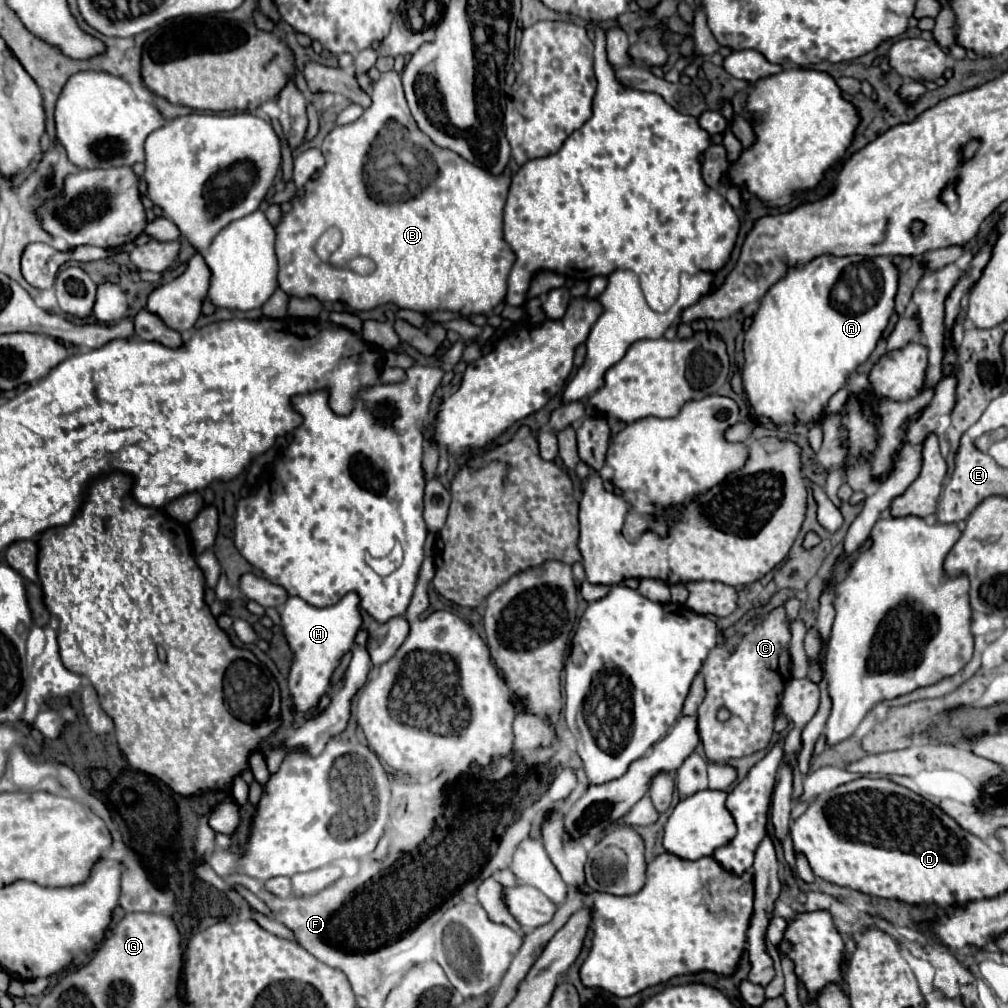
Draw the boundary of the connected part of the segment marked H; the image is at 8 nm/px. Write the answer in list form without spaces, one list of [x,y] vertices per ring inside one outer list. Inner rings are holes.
[[[349,592],[335,606],[317,608],[301,600],[299,596],[291,596],[281,606],[281,624],[285,630],[285,638],[289,648],[293,650],[293,664],[289,672],[289,690],[295,700],[295,708],[299,712],[309,710],[319,702],[319,698],[329,688],[329,678],[333,670],[339,666],[341,658],[351,650],[355,636],[361,628],[361,608],[359,596]]]

